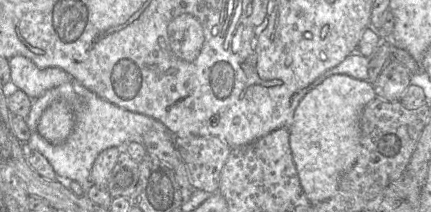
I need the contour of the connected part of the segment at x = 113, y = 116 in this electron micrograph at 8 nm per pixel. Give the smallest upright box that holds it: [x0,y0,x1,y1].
[25,80,170,194]

